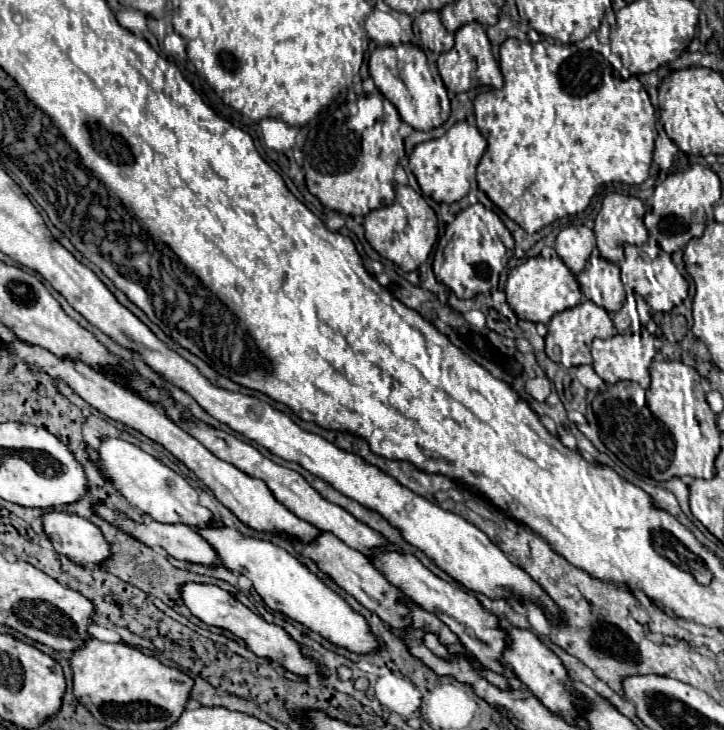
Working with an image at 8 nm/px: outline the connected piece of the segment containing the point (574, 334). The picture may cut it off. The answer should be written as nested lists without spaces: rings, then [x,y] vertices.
[[[584,300],[578,306],[552,316],[552,320],[548,324],[548,334],[546,334],[546,354],[552,358],[552,361],[565,368],[592,364],[592,356],[590,356],[592,340],[594,338],[612,338],[614,334],[616,334],[616,330],[614,330],[614,324],[612,324],[608,312],[602,306],[596,306],[594,302]]]

